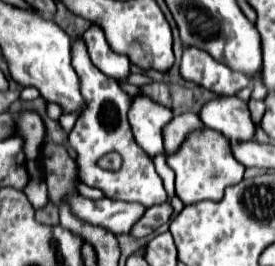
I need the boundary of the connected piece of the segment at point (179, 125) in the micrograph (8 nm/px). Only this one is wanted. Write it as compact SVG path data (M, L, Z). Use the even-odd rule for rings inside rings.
M184 113L184 115L176 115L164 129L164 147L166 147L166 153L172 155L180 149L180 145L186 141L186 137L192 133L192 131L202 131L204 129L204 123L200 121L198 115L194 113Z

